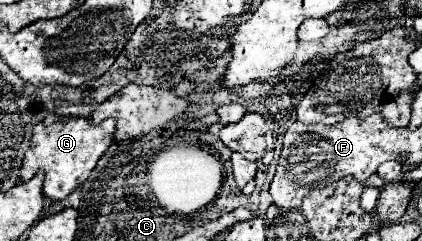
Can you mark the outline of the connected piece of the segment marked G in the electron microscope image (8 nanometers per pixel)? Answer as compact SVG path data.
M54 118L54 122L44 120L36 128L40 128L40 132L32 134L32 144L24 154L18 184L28 182L38 170L44 170L46 178L44 178L42 192L48 200L60 202L72 190L76 190L78 186L82 186L86 182L86 178L94 170L96 162L102 158L102 154L112 144L116 122L112 122L112 118L108 118L102 124L92 126L92 122L86 118Z

